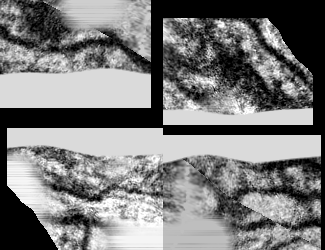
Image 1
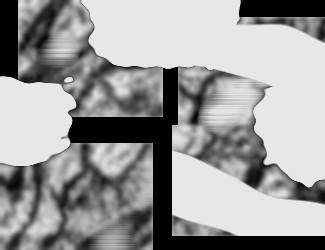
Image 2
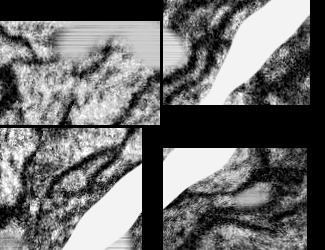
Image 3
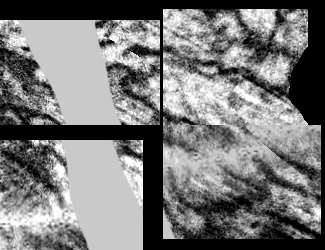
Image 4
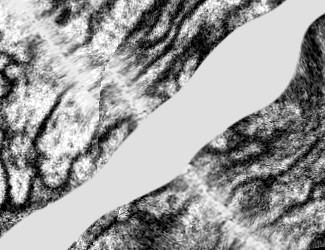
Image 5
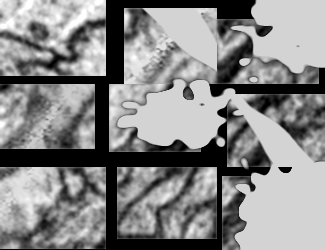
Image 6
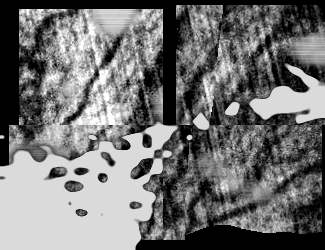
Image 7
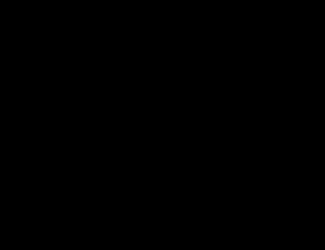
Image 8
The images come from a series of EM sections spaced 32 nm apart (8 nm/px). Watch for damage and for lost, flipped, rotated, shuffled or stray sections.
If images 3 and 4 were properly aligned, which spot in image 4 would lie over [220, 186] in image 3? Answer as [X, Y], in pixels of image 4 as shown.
[187, 192]

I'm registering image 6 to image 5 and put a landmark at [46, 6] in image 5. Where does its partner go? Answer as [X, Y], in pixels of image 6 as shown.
[132, 31]

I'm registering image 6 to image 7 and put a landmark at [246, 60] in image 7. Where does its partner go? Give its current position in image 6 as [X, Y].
[282, 73]

